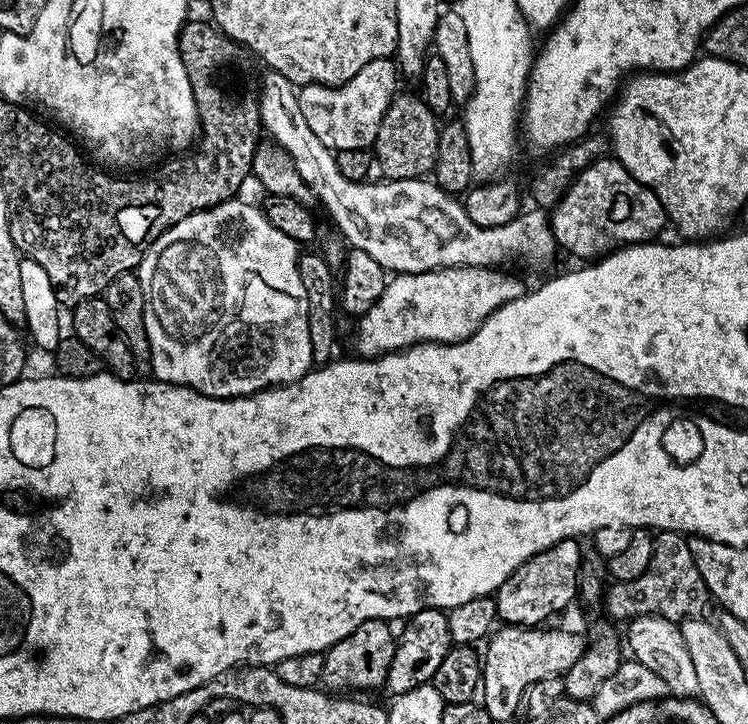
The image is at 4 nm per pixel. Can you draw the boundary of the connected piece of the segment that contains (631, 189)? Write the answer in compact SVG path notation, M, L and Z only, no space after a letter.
M605 158L596 160L576 175L576 181L566 190L566 194L556 207L551 209L550 221L553 236L563 251L565 248L570 255L577 256L580 262L592 262L625 246L655 241L659 237L656 235L663 230L664 224L666 228L669 218L664 213L662 202L645 184L632 177L621 166L619 160Z

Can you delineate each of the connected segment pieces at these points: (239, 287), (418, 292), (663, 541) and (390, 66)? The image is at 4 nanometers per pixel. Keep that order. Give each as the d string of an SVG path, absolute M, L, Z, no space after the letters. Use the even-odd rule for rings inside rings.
M240 198L223 200L221 204L206 208L202 212L190 214L186 218L182 218L182 222L170 226L150 245L138 269L142 294L144 295L144 325L152 351L151 375L163 384L181 384L184 388L192 388L196 392L201 392L203 396L213 396L221 400L222 398L234 398L235 396L252 396L255 392L262 391L263 388L278 388L281 384L293 384L295 380L311 372L314 361L312 359L310 326L308 325L308 298L306 286L302 284L299 278L300 258L301 253L298 251L296 241L286 238L286 234L282 234L282 230L274 230L274 226L270 226L270 222L264 217L263 211L257 205L255 208L252 204L243 204ZM198 280L200 280L200 300L198 300L200 304L196 308L200 308L200 310L208 308L208 314L188 314L188 316L194 316L194 320L206 320L206 324L192 336L162 334L162 330L158 330L158 326L164 326L160 314L166 314L166 312L160 310L160 308L168 306L166 310L182 310L182 308L176 308L176 306L178 304L188 304L192 294L196 296L194 288L190 288L190 286L198 284Z
M456 267L393 275L378 302L359 317L355 355L371 358L415 344L460 343L472 336L490 313L527 292L522 281L500 272L496 268Z
M657 531L654 536L654 558L650 558L646 574L630 582L618 580L609 583L602 604L603 607L608 607L613 621L629 622L638 616L656 615L683 622L699 617L703 613L700 611L703 610L704 603L709 603L709 600L708 587L706 582L702 582L702 574L698 574L698 566L694 566L688 540L679 532Z
M391 59L375 60L354 78L350 78L339 86L325 86L322 84L305 84L299 89L298 95L302 114L314 130L314 135L322 141L327 148L336 152L342 150L358 150L375 145L376 131L390 106L393 96L397 95L396 76L398 68Z

